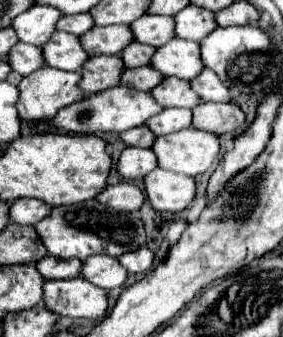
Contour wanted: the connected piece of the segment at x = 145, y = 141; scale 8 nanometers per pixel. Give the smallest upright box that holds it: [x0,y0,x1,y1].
[120,126,156,148]

